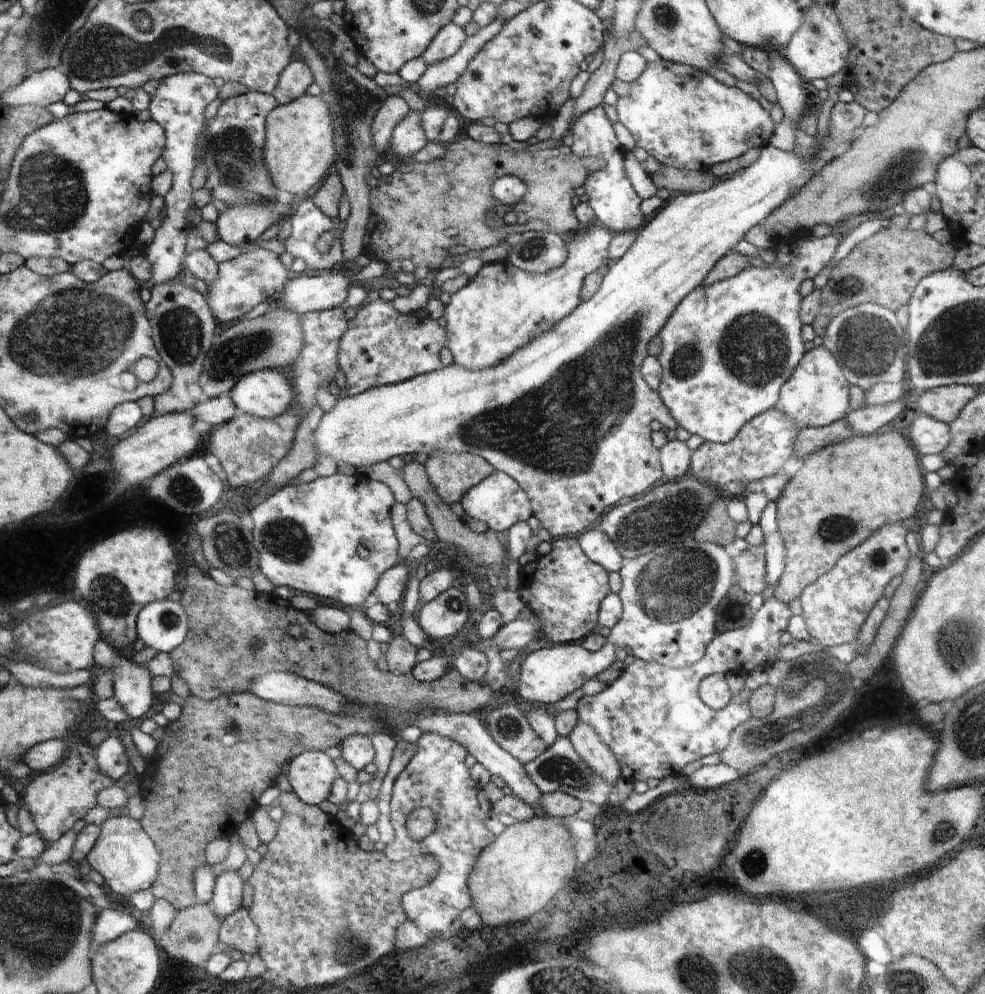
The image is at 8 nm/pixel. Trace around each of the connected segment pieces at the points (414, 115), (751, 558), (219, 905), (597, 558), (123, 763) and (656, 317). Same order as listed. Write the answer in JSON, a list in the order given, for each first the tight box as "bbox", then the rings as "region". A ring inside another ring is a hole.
[{"bbox":[390,110,427,160],"region":[[[410,110],[410,114],[394,128],[390,148],[401,160],[412,160],[412,156],[422,150],[427,142],[424,128],[420,124],[420,113]]]},{"bbox":[734,545,766,596],"region":[[[764,545],[746,547],[741,554],[734,558],[736,574],[740,576],[737,582],[750,596],[763,595],[766,588]]]},{"bbox":[209,872,244,920],"region":[[[222,872],[216,878],[212,900],[209,902],[212,912],[220,916],[222,920],[234,914],[242,907],[244,880],[238,876],[238,872]]]},{"bbox":[577,528,625,573],"region":[[[596,528],[581,534],[577,542],[594,562],[600,563],[610,573],[619,572],[625,563],[623,556],[616,550],[608,535]]]},{"bbox":[96,737,128,781],"region":[[[118,737],[106,738],[96,747],[96,750],[98,770],[102,774],[118,781],[120,776],[124,776],[128,772],[128,752]]]},{"bbox":[314,101,867,539],"region":[[[837,101],[832,113],[830,114],[830,130],[826,134],[826,138],[820,141],[819,152],[815,153],[810,159],[804,161],[802,157],[796,156],[794,153],[783,152],[776,150],[774,146],[766,145],[761,149],[760,155],[756,162],[752,162],[751,166],[746,166],[744,170],[737,173],[728,180],[722,180],[714,186],[710,186],[708,190],[702,192],[688,192],[675,194],[674,199],[666,202],[657,212],[655,218],[652,218],[645,227],[641,227],[636,239],[630,249],[618,261],[612,263],[603,272],[603,278],[598,288],[598,292],[589,300],[581,302],[581,305],[574,310],[569,317],[566,317],[549,333],[540,334],[542,338],[538,338],[538,342],[534,342],[534,346],[526,346],[526,350],[522,350],[522,354],[514,354],[514,358],[510,358],[510,362],[502,362],[502,366],[494,366],[493,369],[478,369],[468,370],[462,366],[446,366],[441,370],[424,374],[394,385],[386,385],[380,387],[368,388],[356,396],[346,396],[346,398],[338,399],[336,406],[328,413],[324,413],[316,432],[314,432],[314,446],[319,454],[328,454],[330,458],[334,458],[336,462],[345,462],[354,467],[370,467],[385,461],[392,462],[395,457],[403,459],[412,458],[419,452],[426,452],[430,455],[434,450],[442,450],[442,452],[463,454],[470,453],[481,458],[486,462],[492,464],[498,471],[508,474],[529,496],[529,501],[533,503],[534,516],[541,522],[541,528],[546,528],[554,539],[557,536],[570,536],[570,534],[580,534],[584,532],[588,526],[588,522],[596,522],[606,508],[618,504],[622,498],[627,500],[633,499],[636,496],[642,496],[652,487],[656,486],[659,482],[663,481],[663,472],[658,462],[659,450],[654,447],[651,442],[652,421],[656,420],[669,430],[676,430],[679,428],[678,423],[670,416],[666,406],[660,400],[659,393],[651,390],[650,386],[644,381],[641,374],[642,362],[649,356],[648,344],[654,336],[659,335],[660,330],[666,325],[666,320],[674,313],[678,302],[686,297],[694,288],[703,285],[706,274],[714,269],[714,266],[737,245],[746,232],[763,222],[768,215],[772,214],[774,210],[783,205],[786,200],[792,196],[796,190],[795,188],[801,187],[809,176],[813,175],[820,164],[820,150],[822,154],[828,150],[828,146],[840,146],[840,150],[850,144],[855,139],[856,135],[861,130],[861,125],[867,114],[867,109],[858,104],[858,102],[840,102]],[[554,380],[554,406],[550,408],[550,386]]]}]

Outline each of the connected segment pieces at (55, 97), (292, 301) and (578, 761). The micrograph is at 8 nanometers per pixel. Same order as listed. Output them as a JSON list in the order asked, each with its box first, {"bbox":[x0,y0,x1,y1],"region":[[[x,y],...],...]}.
[{"bbox":[5,68,70,107],"region":[[[57,68],[42,70],[27,77],[6,98],[5,104],[46,107],[61,102],[70,90],[70,80]]]},{"bbox":[274,269,354,316],"region":[[[339,269],[326,271],[316,276],[309,272],[294,275],[286,286],[281,301],[274,304],[288,306],[301,316],[305,313],[334,310],[346,305],[348,292],[354,282]]]},{"bbox":[523,737,615,807],"region":[[[558,737],[534,760],[523,764],[524,770],[538,787],[541,794],[562,791],[582,803],[593,802],[600,807],[611,805],[615,784],[609,783],[600,773],[597,773],[575,750],[568,737]]]}]

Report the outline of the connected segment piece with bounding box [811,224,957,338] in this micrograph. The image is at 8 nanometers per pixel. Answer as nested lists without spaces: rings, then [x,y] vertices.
[[[890,225],[856,244],[846,258],[829,270],[828,284],[822,288],[820,311],[811,325],[816,336],[824,337],[826,328],[848,308],[875,303],[894,312],[909,302],[918,282],[934,271],[953,267],[957,247],[940,244],[924,230]]]

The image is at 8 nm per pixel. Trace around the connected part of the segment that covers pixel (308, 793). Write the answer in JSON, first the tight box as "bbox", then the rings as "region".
{"bbox":[287,751,340,805],"region":[[[306,751],[287,768],[292,791],[301,802],[320,805],[329,799],[333,784],[340,777],[337,766],[324,751]]]}

